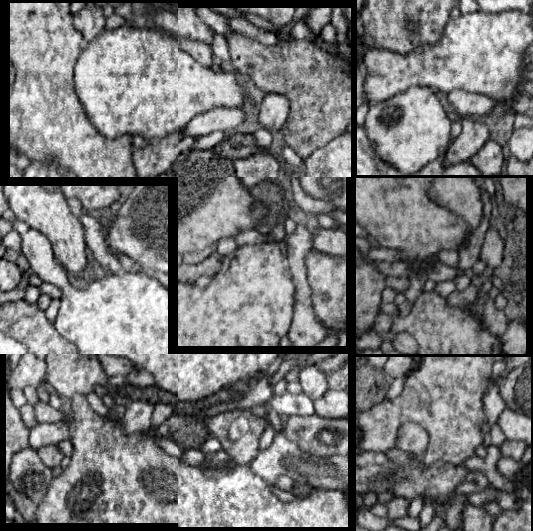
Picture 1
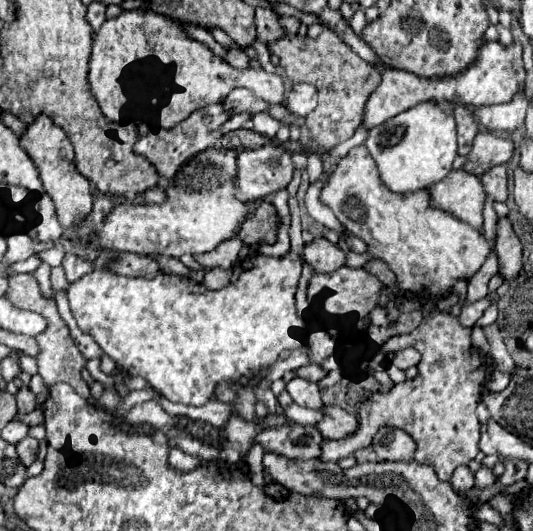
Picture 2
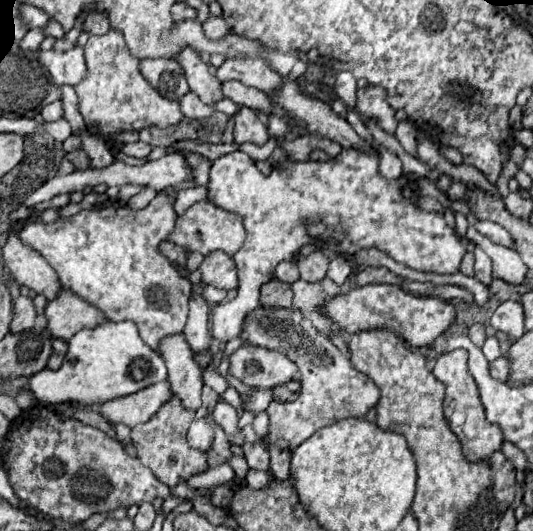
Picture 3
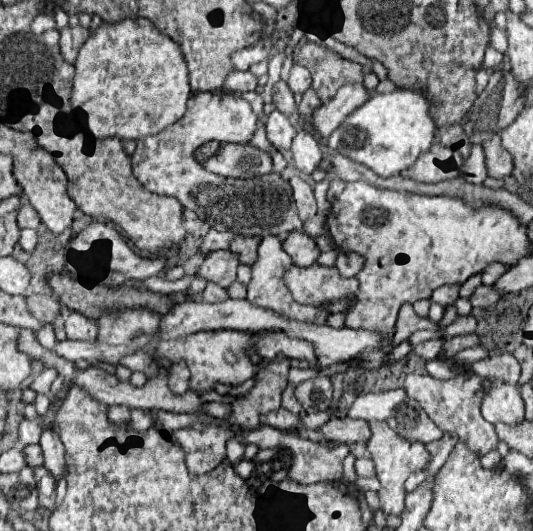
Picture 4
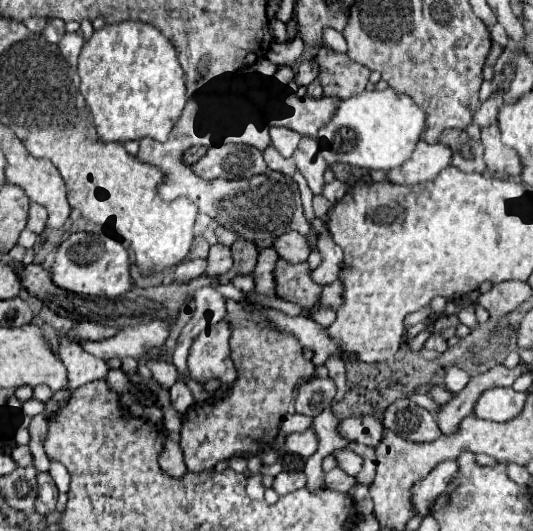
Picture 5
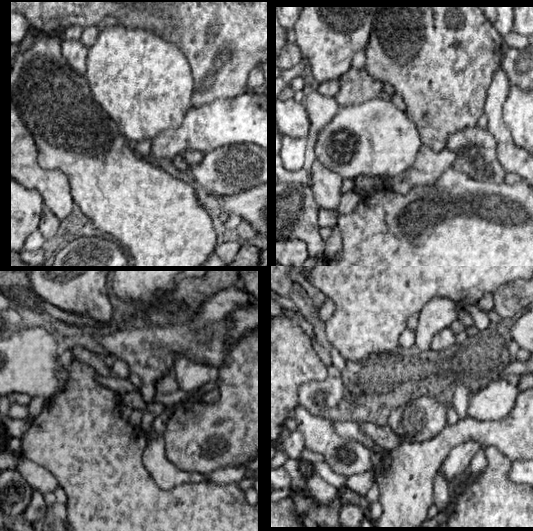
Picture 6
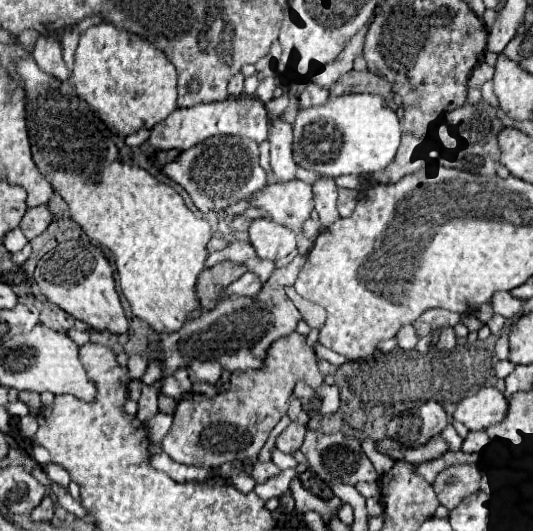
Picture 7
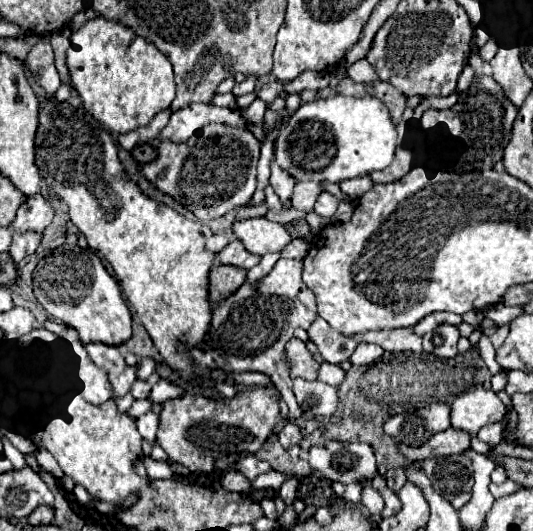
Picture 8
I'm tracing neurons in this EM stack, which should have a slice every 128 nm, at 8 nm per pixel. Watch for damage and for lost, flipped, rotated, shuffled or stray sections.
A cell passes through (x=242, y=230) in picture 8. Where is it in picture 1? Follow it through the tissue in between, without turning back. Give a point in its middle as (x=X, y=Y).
(x=330, y=241)

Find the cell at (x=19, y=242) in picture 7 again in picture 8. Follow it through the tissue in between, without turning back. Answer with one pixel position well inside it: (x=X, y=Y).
(x=2, y=240)

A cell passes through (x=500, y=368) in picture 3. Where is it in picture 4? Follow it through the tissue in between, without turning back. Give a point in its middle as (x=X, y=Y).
(x=28, y=217)

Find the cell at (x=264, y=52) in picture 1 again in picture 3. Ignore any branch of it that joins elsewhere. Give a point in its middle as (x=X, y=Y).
(x=160, y=442)

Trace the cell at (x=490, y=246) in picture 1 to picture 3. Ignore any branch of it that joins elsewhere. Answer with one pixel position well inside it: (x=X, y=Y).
(x=29, y=270)

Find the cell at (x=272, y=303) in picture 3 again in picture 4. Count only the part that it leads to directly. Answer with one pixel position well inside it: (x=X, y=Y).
(x=245, y=248)

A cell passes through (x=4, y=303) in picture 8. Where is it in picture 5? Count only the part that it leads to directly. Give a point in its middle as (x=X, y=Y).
(x=1, y=282)

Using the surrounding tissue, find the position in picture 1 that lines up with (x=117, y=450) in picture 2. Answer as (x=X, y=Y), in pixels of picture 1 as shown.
(x=139, y=454)

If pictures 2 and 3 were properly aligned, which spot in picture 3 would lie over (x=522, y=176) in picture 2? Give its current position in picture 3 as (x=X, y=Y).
(x=1, y=318)

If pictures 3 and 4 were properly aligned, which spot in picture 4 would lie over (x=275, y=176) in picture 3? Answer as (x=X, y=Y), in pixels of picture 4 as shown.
(x=279, y=354)

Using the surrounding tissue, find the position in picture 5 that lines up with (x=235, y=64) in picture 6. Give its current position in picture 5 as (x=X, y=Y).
(x=225, y=63)

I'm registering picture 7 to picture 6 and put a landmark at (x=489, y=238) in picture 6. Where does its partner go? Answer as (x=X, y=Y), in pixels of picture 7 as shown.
(x=480, y=231)

